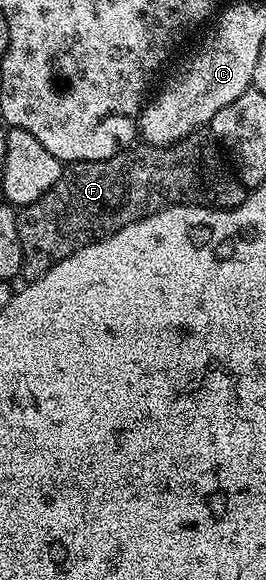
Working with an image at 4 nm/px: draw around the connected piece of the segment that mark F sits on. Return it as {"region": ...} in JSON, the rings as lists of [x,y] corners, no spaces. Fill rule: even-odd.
{"region":[[[197,130],[193,132],[191,136],[183,136],[183,138],[175,140],[172,144],[153,146],[151,144],[141,143],[139,145],[140,148],[136,147],[137,146],[132,146],[123,152],[115,152],[113,156],[105,160],[79,160],[77,164],[68,164],[67,167],[61,171],[58,182],[54,182],[54,186],[50,186],[50,190],[46,190],[46,194],[42,194],[42,198],[38,198],[38,202],[30,202],[29,204],[23,205],[23,207],[17,211],[18,242],[22,242],[22,258],[24,259],[22,276],[25,281],[31,282],[37,280],[39,276],[49,272],[58,262],[62,262],[62,258],[74,254],[82,246],[92,244],[95,240],[106,238],[110,234],[122,230],[122,226],[130,226],[130,222],[141,220],[144,216],[159,212],[162,208],[167,208],[173,204],[198,204],[205,208],[214,209],[237,208],[245,198],[245,185],[240,183],[240,177],[237,176],[235,171],[230,167],[225,153],[221,151],[215,139],[213,139],[207,131]]]}

